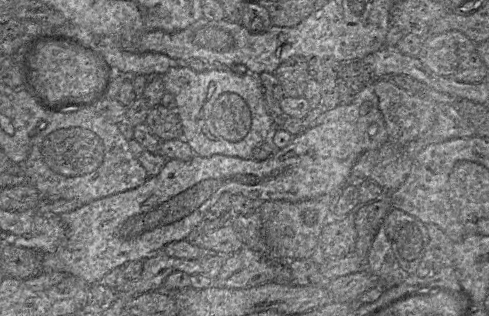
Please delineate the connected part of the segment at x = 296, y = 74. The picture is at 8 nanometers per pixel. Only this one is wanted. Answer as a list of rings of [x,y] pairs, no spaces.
[[[292,56],[282,62],[273,73],[280,82],[284,96],[302,97],[309,80],[307,59]]]

